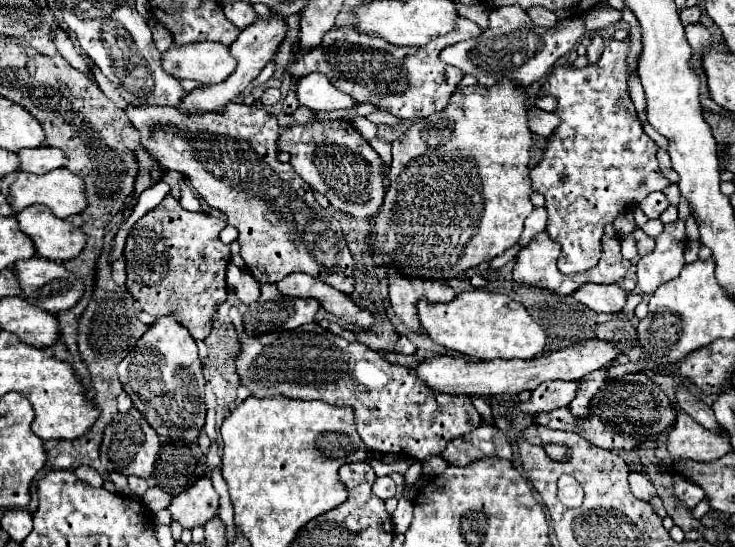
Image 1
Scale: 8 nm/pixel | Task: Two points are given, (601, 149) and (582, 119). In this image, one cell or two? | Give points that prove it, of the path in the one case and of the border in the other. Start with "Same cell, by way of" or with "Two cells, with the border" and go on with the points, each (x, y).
Same cell, by way of (590, 134)

